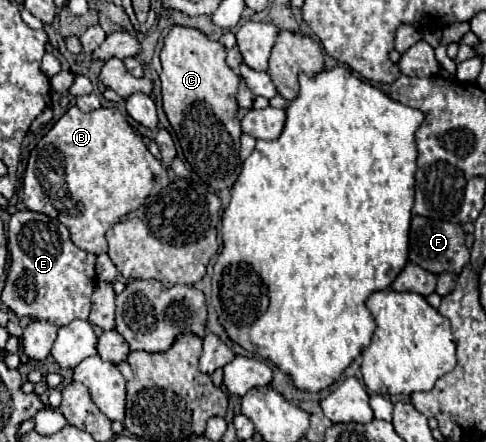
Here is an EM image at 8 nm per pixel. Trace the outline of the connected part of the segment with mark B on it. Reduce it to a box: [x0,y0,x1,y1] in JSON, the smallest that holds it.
[21,106,169,256]

